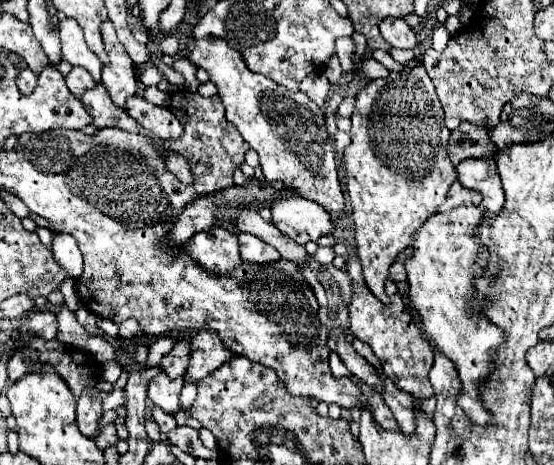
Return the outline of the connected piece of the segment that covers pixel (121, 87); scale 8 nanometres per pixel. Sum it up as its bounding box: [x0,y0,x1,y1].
[103,21,139,109]

